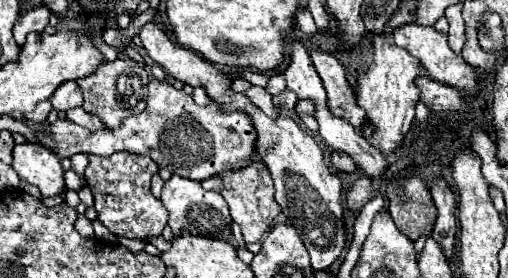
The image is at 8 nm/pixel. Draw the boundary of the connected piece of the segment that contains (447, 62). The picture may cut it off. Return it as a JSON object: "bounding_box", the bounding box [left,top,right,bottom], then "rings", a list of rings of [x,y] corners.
{"bounding_box":[392,23,480,93],"rings":[[[412,23],[412,25],[400,25],[400,29],[396,29],[392,33],[392,37],[396,39],[398,47],[406,49],[412,57],[416,57],[422,63],[422,67],[428,71],[428,75],[432,79],[450,83],[454,87],[460,87],[460,89],[466,89],[472,93],[480,93],[480,77],[478,77],[476,69],[470,67],[460,55],[450,51],[444,33],[438,33],[434,27],[420,27],[420,25]]]}

